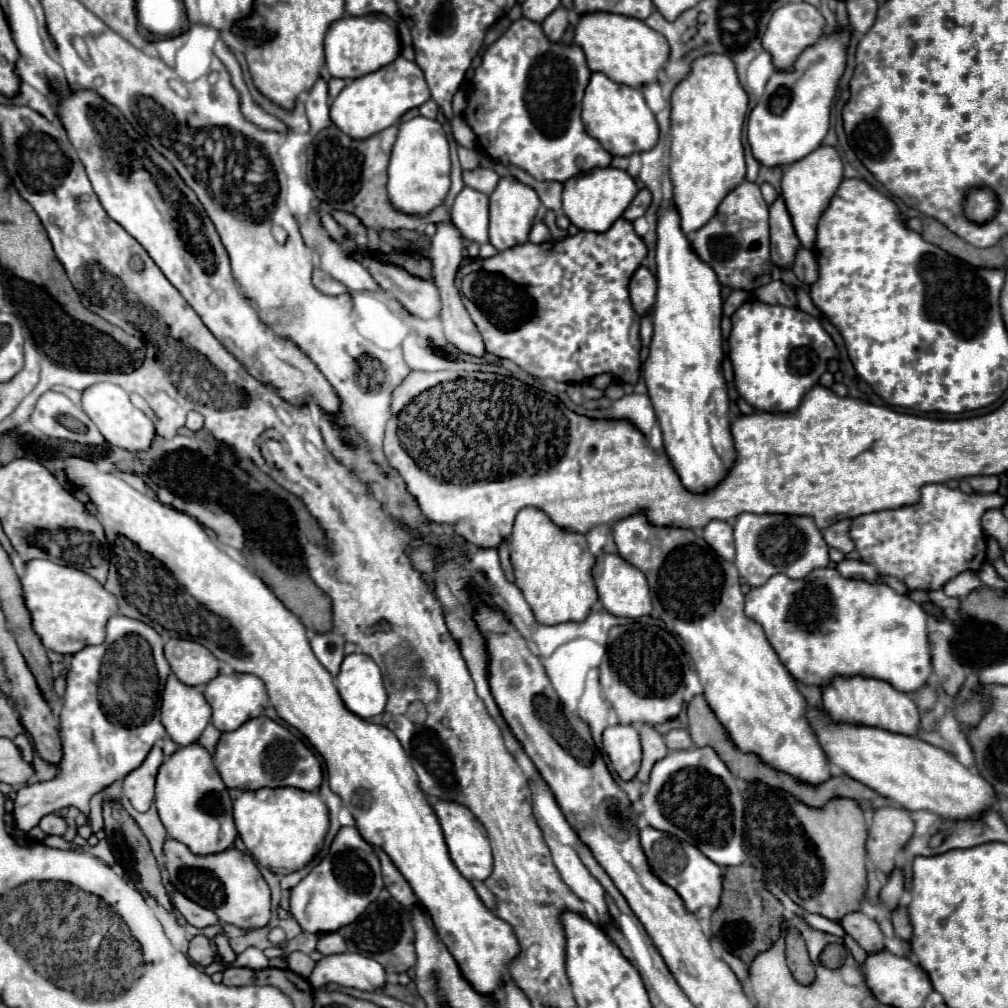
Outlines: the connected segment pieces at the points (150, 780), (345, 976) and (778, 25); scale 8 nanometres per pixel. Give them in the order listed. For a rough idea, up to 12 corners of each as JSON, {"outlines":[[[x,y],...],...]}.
{"outlines":[[[156,744],[124,778],[124,796],[138,812],[154,800],[164,754]],[[332,954],[308,978],[358,990],[382,990],[384,966],[362,954]],[[808,2],[778,8],[762,38],[774,66],[790,70],[824,28]]]}

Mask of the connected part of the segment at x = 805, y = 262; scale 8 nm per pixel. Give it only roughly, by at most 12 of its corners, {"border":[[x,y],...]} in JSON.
{"border":[[798,248],[792,270],[802,284],[818,278],[814,252]]}

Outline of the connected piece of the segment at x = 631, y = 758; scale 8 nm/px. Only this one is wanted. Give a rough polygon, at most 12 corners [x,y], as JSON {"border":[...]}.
{"border":[[610,726],[602,746],[614,772],[632,780],[642,760],[638,730]]}

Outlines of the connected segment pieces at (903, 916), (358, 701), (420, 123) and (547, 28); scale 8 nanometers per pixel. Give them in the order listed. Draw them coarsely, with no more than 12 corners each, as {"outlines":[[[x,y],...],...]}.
{"outlines":[[[906,908],[892,914],[894,932],[900,940],[910,942],[912,926]],[[350,654],[336,676],[346,708],[360,718],[384,712],[376,662]],[[438,120],[398,124],[390,204],[410,216],[442,206],[450,142]],[[556,8],[542,30],[550,42],[558,42],[568,28],[568,12]]]}

